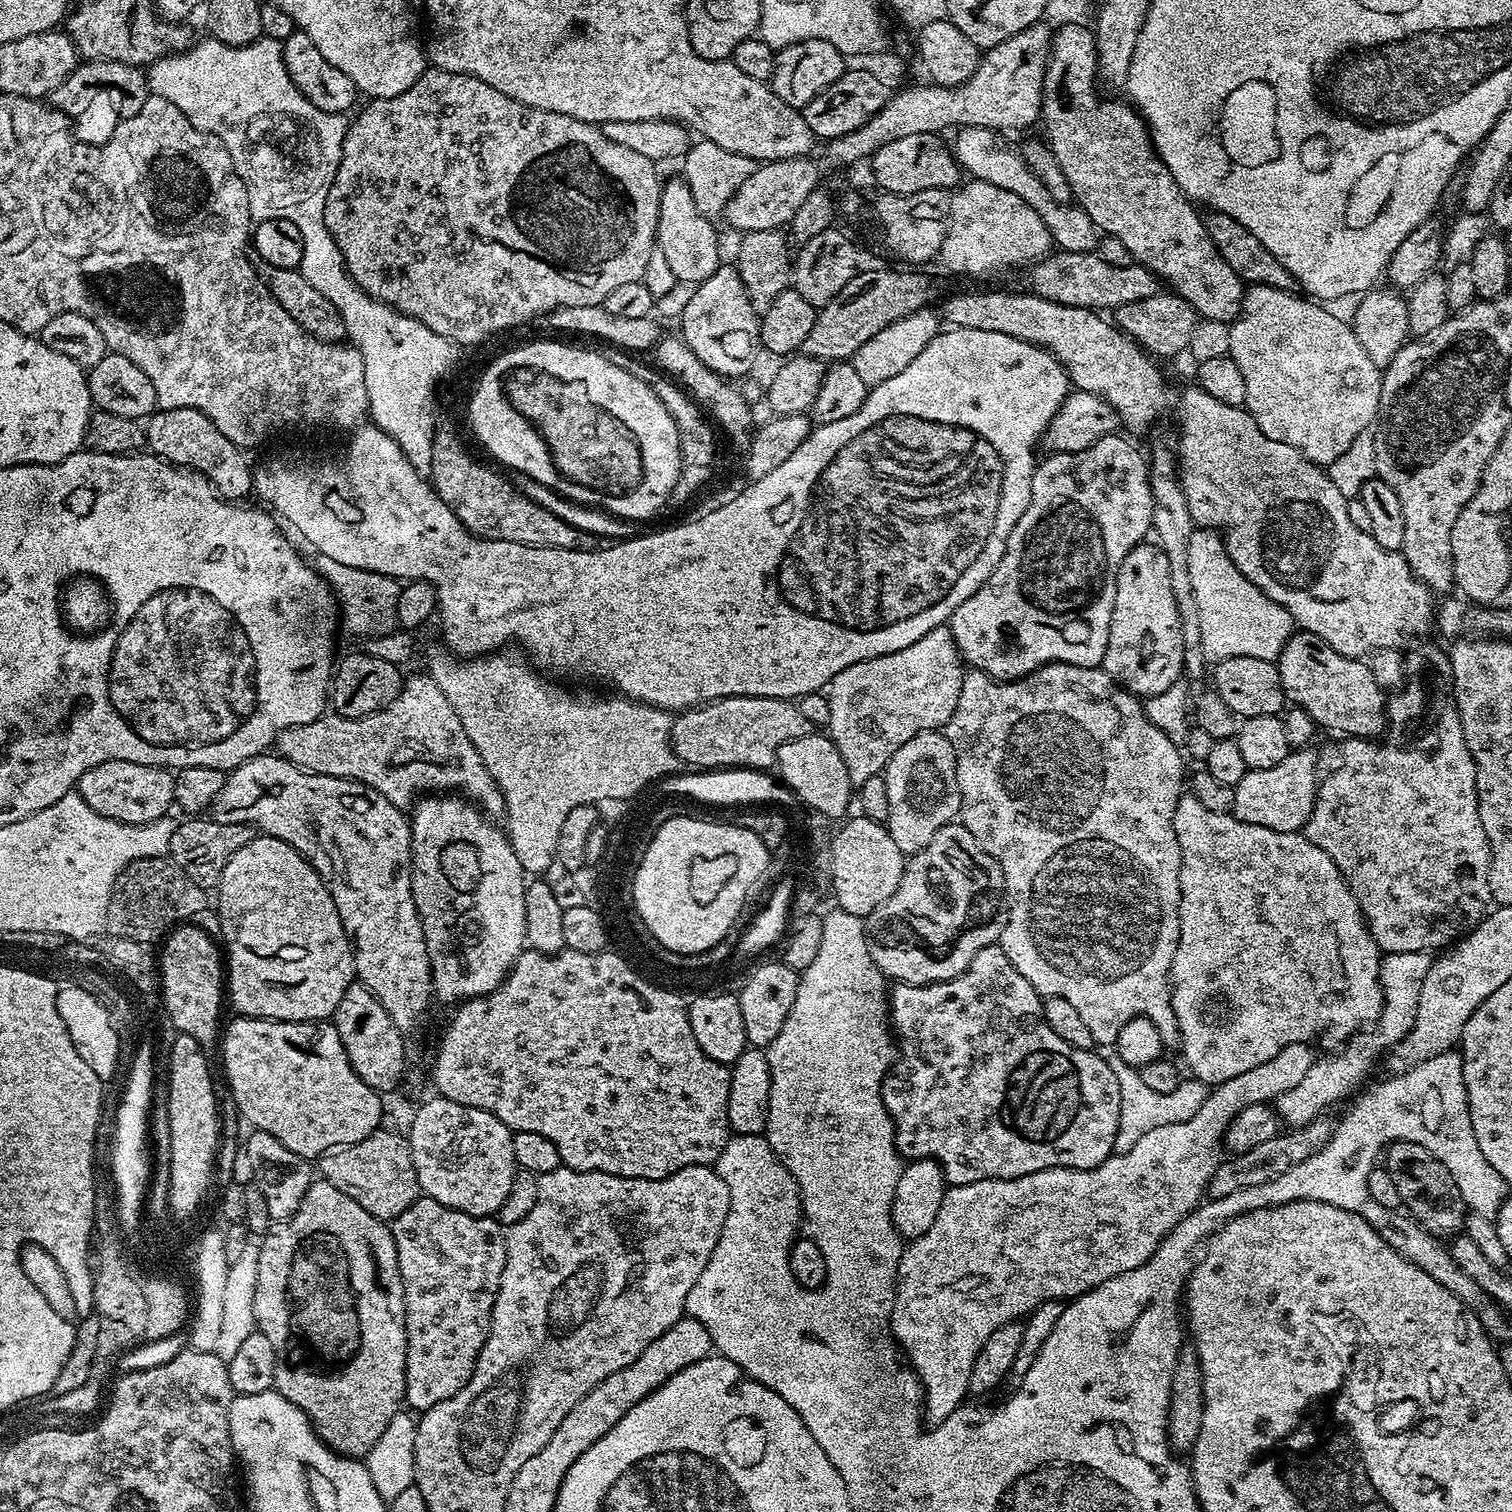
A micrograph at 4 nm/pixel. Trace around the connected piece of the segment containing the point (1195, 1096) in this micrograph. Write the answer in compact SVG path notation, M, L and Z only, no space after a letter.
M1115 1054L1107 1057L1110 1070L1114 1070L1114 1078L1118 1078L1118 1094L1120 1095L1120 1113L1118 1114L1118 1134L1114 1138L1116 1152L1129 1152L1138 1146L1138 1138L1150 1130L1158 1130L1158 1126L1166 1126L1174 1122L1188 1120L1194 1115L1201 1102L1208 1097L1209 1085L1201 1084L1195 1078L1188 1078L1181 1088L1173 1087L1166 1093L1150 1090L1146 1082L1142 1082L1139 1071L1132 1068Z

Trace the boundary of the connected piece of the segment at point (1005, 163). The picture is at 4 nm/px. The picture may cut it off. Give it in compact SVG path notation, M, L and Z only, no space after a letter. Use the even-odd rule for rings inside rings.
M961 127L954 143L954 155L956 163L973 180L985 180L1002 190L1010 190L1022 198L1034 209L1046 222L1046 226L1052 232L1055 247L1061 252L1091 252L1097 251L1101 233L1087 211L1076 206L1059 204L1054 197L1042 186L1042 182L1035 176L1025 163L1023 157L1016 151L1011 152L1008 148L1003 148L999 144L997 133L991 128L966 128ZM969 172L969 173L968 173Z

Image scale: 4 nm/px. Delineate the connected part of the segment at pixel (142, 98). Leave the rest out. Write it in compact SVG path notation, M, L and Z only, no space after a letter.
M90 60L77 63L62 86L51 92L50 104L65 117L76 119L77 126L84 128L87 143L105 144L120 123L126 118L134 118L134 114L146 106L149 95L148 78L143 67L109 60Z

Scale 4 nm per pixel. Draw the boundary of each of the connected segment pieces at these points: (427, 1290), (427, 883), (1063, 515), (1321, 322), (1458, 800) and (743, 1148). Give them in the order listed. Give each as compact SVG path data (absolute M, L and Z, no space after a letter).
M421 1195L409 1208L402 1210L399 1218L391 1221L390 1227L398 1250L398 1270L404 1279L406 1302L408 1345L404 1398L409 1409L423 1414L438 1406L438 1402L454 1398L474 1374L476 1359L488 1337L502 1270L506 1266L506 1232L499 1219L471 1216L450 1206L442 1206L442 1202L426 1195Z
M432 794L421 799L411 813L410 823L412 826L412 893L422 922L428 957L432 963L432 990L435 999L441 1000L444 1004L455 1005L457 1002L470 1000L473 996L487 996L503 982L521 952L526 948L526 898L524 897L526 873L518 862L518 854L514 854L507 835L501 829L499 832L492 825L495 823L477 805L456 794Z
M1120 434L1104 436L1084 450L1076 453L1052 452L1046 455L1045 460L1037 463L1036 470L1032 474L1032 497L1026 506L1026 514L1018 518L1018 526L1010 534L1006 542L1006 550L998 562L998 566L986 578L979 590L970 594L962 606L953 610L950 617L952 637L956 642L956 648L961 657L973 669L985 672L996 680L1019 680L1022 676L1028 676L1041 668L1044 664L1073 664L1079 668L1094 668L1104 663L1106 646L1110 642L1110 618L1114 614L1114 602L1116 601L1116 575L1120 564L1127 558L1127 554L1145 539L1153 527L1152 488L1149 484L1150 468L1140 457L1140 452L1128 440L1123 440Z
M1265 284L1245 287L1244 302L1240 305L1240 314L1230 325L1230 346L1227 355L1232 357L1232 361L1238 366L1238 370L1242 370L1242 378L1246 381L1244 404L1249 414L1254 418L1254 422L1262 430L1262 434L1266 434L1266 438L1270 438L1274 442L1286 442L1286 446L1294 446L1305 458L1316 464L1332 466L1335 465L1338 458L1342 458L1342 454L1346 454L1346 450L1350 450L1354 438L1358 438L1358 434L1362 434L1362 430L1373 427L1380 411L1382 372L1381 369L1374 366L1374 362L1370 362L1370 358L1366 358L1366 350L1362 350L1362 346L1358 346L1358 338L1354 338L1352 325L1347 319L1339 320L1328 309L1331 307L1325 306L1307 295L1295 296L1296 294L1295 291L1286 288L1275 288Z
M1420 648L1416 652L1417 660L1412 668L1418 675L1424 676L1428 672L1428 664L1432 664L1432 681L1427 684L1420 676L1409 675L1406 680L1408 688L1401 687L1396 696L1396 705L1391 705L1390 719L1386 728L1396 736L1408 736L1408 740L1392 740L1379 748L1376 742L1368 738L1344 738L1340 744L1340 757L1336 760L1336 769L1328 777L1319 781L1316 790L1316 801L1312 807L1310 818L1302 829L1303 836L1318 850L1322 850L1330 857L1330 862L1338 866L1345 882L1350 886L1358 906L1362 910L1364 919L1368 921L1368 929L1374 942L1380 947L1381 953L1391 952L1427 952L1432 948L1443 949L1461 939L1472 931L1484 919L1490 908L1492 891L1488 875L1490 874L1490 858L1492 844L1486 838L1486 830L1482 826L1482 818L1478 814L1478 790L1476 789L1476 763L1466 746L1466 738L1462 734L1460 711L1456 709L1456 695L1452 693L1452 661L1449 653L1440 648Z
M762 1134L731 1135L714 1167L730 1186L730 1212L723 1223L718 1246L714 1246L714 1254L710 1254L710 1262L706 1262L706 1270L698 1274L698 1282L694 1282L690 1294L686 1294L684 1311L691 1319L706 1326L719 1355L737 1364L751 1380L762 1382L762 1386L774 1390L782 1398L790 1398L804 1386L806 1368L794 1332L774 1310L768 1288L778 1282L788 1282L788 1288L796 1285L796 1282L790 1282L789 1254L798 1238L798 1226L802 1224L801 1187L797 1177L774 1154L767 1137Z

